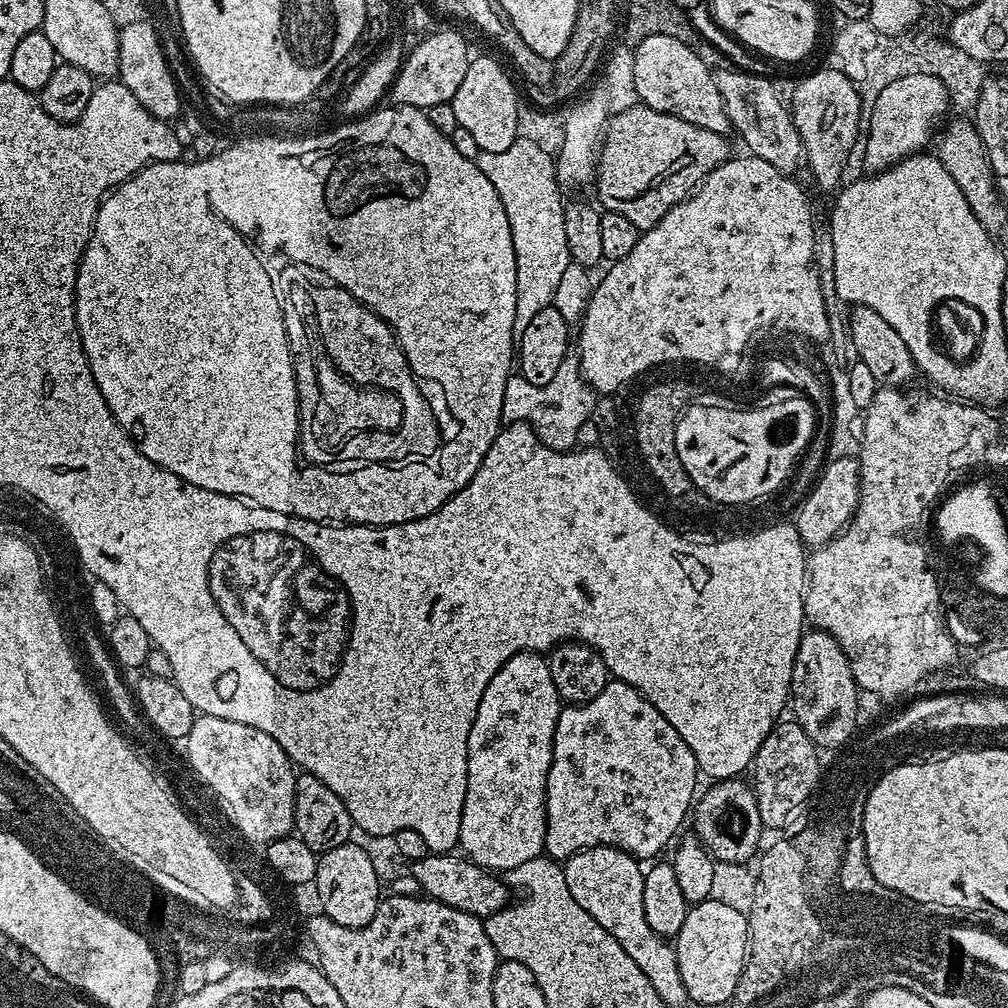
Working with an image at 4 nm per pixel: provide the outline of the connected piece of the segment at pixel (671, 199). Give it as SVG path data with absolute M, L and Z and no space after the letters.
M633 103L633 108L617 111L609 120L604 134L604 142L600 145L600 161L596 164L594 189L600 195L601 209L622 214L634 222L634 226L647 230L657 224L674 206L678 206L719 164L730 159L728 152L728 136L723 132L706 130L702 126L694 126L677 116L647 108L645 104Z

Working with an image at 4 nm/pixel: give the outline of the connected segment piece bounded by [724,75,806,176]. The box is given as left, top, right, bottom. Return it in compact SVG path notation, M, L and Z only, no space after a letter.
M751 77L752 93L748 100L725 99L724 109L731 129L738 132L751 156L769 162L784 175L795 175L806 162L806 142L799 132L791 114L780 100L769 77Z

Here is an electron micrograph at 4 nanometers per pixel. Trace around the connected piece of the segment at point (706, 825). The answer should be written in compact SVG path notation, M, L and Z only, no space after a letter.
M733 778L713 783L712 789L695 801L694 816L696 812L697 828L695 831L704 849L715 861L744 864L755 854L756 847L760 844L762 825L759 802L756 800L756 793L751 783L744 781L743 784L742 781L743 779Z

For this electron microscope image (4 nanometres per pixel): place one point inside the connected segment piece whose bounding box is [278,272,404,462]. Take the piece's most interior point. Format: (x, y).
(333, 410)

